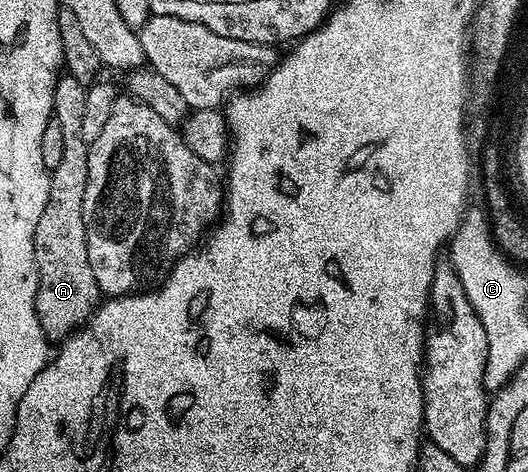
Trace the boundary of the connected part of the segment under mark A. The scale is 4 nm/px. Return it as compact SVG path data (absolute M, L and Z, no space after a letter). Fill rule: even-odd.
M67 74L61 75L54 86L54 102L52 103L52 114L54 119L62 126L62 143L65 147L62 150L62 162L58 162L58 166L50 169L50 198L46 198L46 210L42 210L42 218L38 218L38 226L34 230L34 254L36 255L36 269L38 270L38 294L36 295L36 313L38 314L38 322L42 326L45 336L52 342L63 342L67 336L71 336L80 325L85 324L92 313L100 307L102 303L102 293L98 282L94 282L94 270L90 270L90 254L86 250L86 226L82 218L82 202L86 198L86 178L88 177L88 149L89 145L80 136L82 134L82 113L86 110L86 94L87 87L78 82L78 78Z

